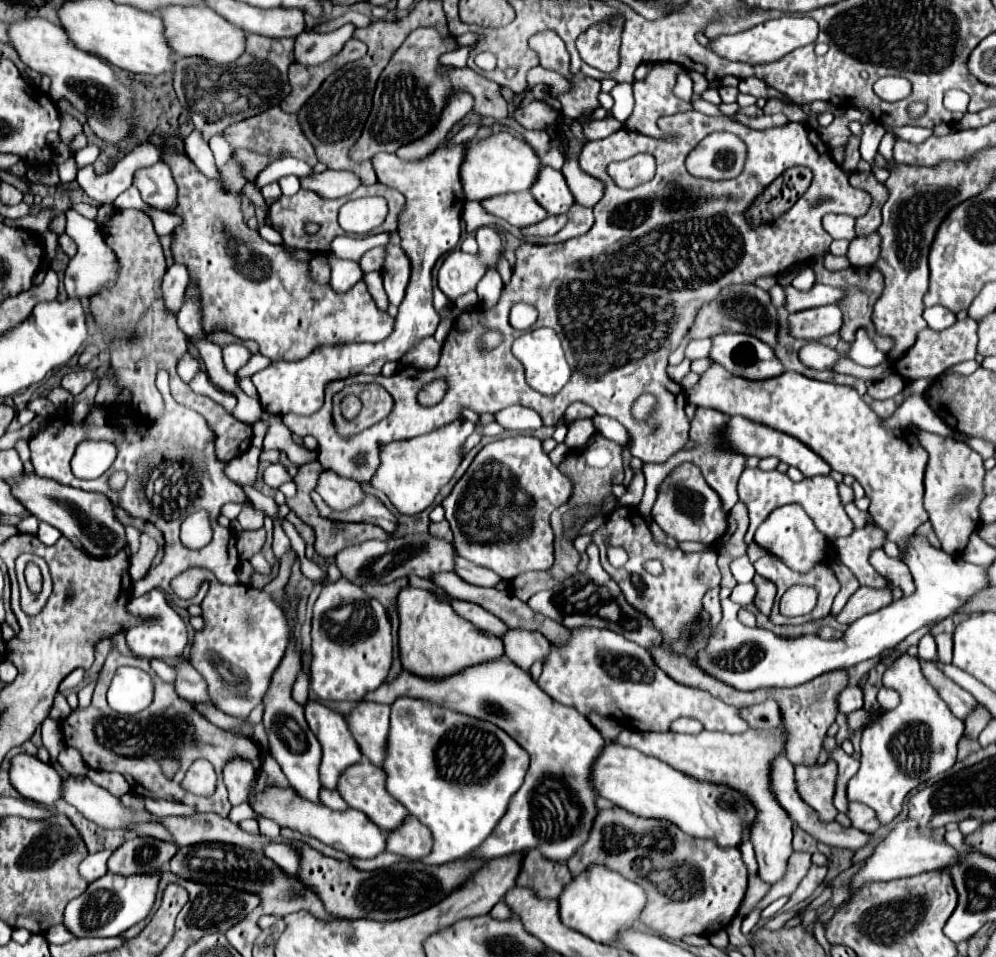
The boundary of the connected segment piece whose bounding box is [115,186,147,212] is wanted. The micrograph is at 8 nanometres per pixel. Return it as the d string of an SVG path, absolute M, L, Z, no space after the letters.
M135 186L127 188L127 190L115 200L115 208L137 208L137 210L147 212L147 204L141 200L139 190L137 190Z

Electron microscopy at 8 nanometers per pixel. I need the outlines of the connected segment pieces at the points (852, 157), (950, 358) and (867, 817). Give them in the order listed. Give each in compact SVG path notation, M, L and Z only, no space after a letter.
M849 136L849 140L847 140L847 144L845 144L845 164L841 164L843 166L843 170L845 172L855 172L855 168L857 168L857 162L859 162L859 158L861 158L861 154L859 154L859 136Z
M967 316L965 320L957 320L951 328L941 330L941 332L931 330L931 328L921 330L915 338L915 344L893 364L893 368L905 382L913 382L919 378L935 380L937 376L943 374L943 370L959 362L973 360L975 354L977 354L977 322Z
M849 802L847 816L851 820L851 826L855 826L857 830L863 830L865 834L871 834L879 828L875 812L869 806L861 804L861 802Z

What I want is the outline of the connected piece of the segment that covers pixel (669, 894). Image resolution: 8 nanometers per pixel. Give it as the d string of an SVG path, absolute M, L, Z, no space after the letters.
M621 808L599 810L587 842L567 864L573 876L591 864L603 864L639 884L647 894L639 922L669 940L691 934L711 936L725 928L737 914L747 890L747 868L739 848L721 850L715 842L683 834L673 822L641 818Z

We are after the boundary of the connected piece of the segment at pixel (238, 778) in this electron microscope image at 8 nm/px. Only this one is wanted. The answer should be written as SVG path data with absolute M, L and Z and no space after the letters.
M233 758L227 766L223 766L223 782L227 786L229 792L229 802L233 806L247 802L247 790L249 790L249 782L255 776L255 768L251 766L251 762L247 762L247 758Z

